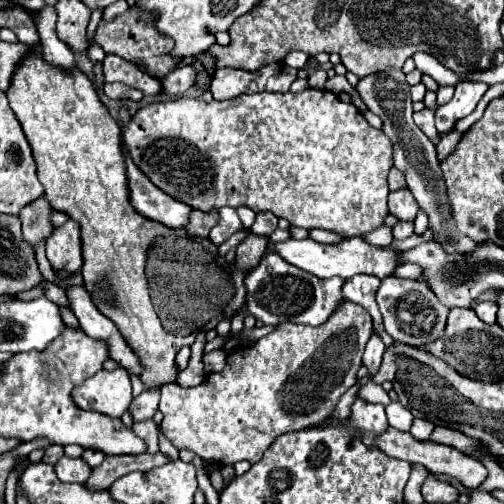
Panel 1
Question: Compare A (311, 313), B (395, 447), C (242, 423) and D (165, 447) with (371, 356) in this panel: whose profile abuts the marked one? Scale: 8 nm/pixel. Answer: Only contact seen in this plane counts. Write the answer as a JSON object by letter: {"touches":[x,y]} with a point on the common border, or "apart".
{"A":"apart","B":"apart","C":{"touches":[365,347]},"D":"apart"}

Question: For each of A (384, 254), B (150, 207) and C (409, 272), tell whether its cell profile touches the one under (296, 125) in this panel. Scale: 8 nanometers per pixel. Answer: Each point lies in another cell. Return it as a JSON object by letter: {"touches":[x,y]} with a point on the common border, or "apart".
{"A":{"touches":[352,236]},"B":{"touches":[150,178]},"C":"apart"}

